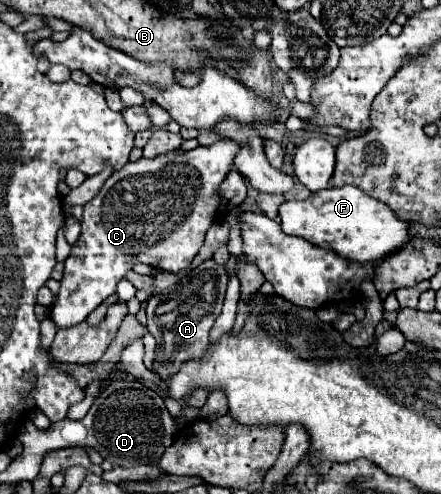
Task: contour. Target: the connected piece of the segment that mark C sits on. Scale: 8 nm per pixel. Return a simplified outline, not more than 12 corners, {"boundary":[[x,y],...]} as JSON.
{"boundary":[[239,145],[139,159],[85,205],[57,327],[135,263],[177,273],[217,221]]}

